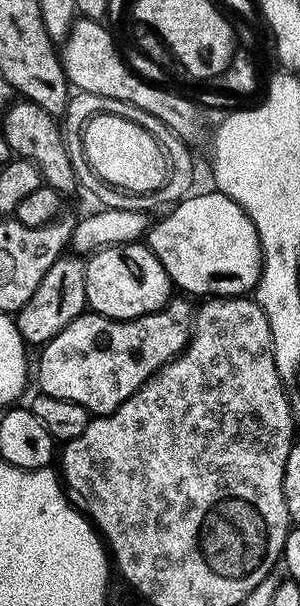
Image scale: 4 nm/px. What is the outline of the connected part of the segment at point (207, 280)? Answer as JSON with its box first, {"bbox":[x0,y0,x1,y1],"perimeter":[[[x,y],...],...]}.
{"bbox":[149,192,263,299],"perimeter":[[[210,192],[185,198],[164,221],[154,222],[149,244],[176,290],[196,293],[199,299],[242,297],[259,284],[263,249],[247,212],[224,193]]]}

